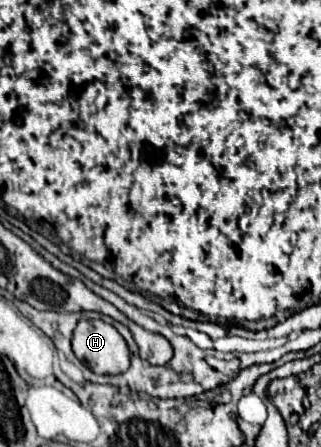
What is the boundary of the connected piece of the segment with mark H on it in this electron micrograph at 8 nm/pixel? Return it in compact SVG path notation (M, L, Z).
M81 320L77 324L73 352L95 374L121 374L131 364L127 342L103 320Z

